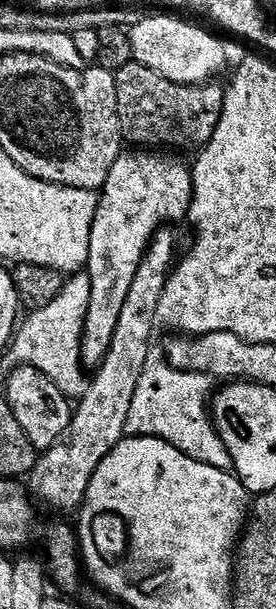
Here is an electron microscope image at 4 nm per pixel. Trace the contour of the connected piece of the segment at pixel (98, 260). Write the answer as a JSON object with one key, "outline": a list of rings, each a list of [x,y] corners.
{"outline":[[[155,150],[124,151],[117,162],[113,162],[109,178],[98,193],[95,217],[89,226],[85,257],[85,271],[91,279],[91,289],[79,350],[84,369],[98,368],[105,358],[113,342],[113,330],[117,330],[117,321],[121,319],[125,294],[129,294],[133,274],[143,261],[152,237],[164,222],[175,222],[171,220],[186,217],[191,211],[193,172],[179,160],[182,159]]]}

